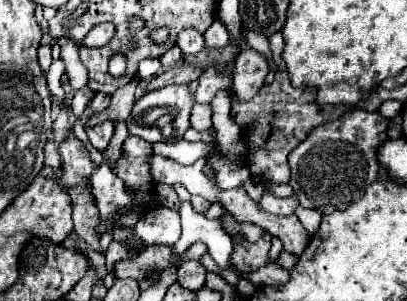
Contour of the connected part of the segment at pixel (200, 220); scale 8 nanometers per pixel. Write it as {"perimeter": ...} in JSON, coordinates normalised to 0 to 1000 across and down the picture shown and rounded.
{"perimeter":[[[450,668],[440,688],[440,714],[445,714],[445,754],[450,754],[450,781],[445,794],[425,814],[430,834],[430,867],[440,860],[440,847],[450,834],[459,834],[474,807],[494,801],[509,814],[509,841],[523,854],[523,867],[543,887],[543,894],[575,894],[568,884],[568,841],[572,841],[572,801],[568,787],[548,767],[538,734],[518,734],[504,714],[474,701],[464,668]]]}

